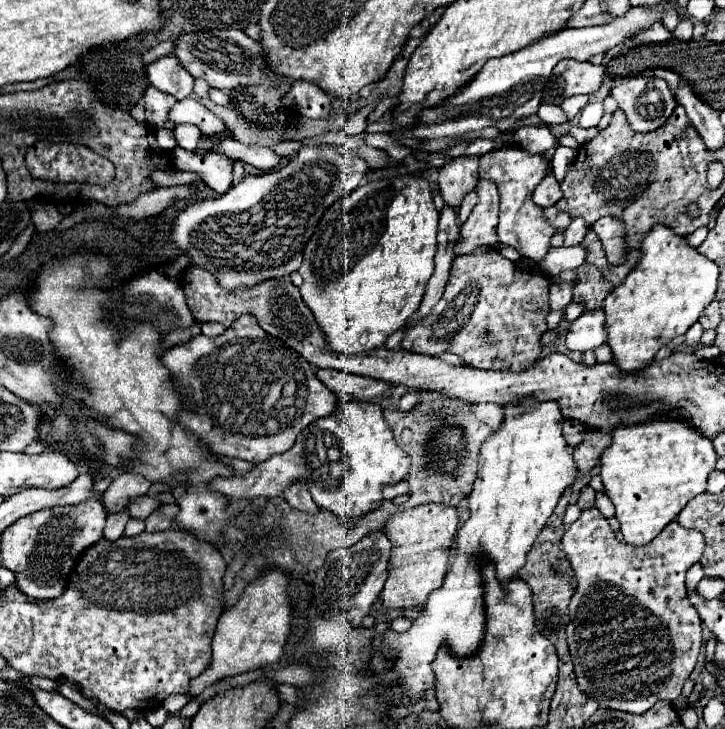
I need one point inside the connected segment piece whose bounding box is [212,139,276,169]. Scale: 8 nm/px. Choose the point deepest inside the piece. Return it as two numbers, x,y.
260,156

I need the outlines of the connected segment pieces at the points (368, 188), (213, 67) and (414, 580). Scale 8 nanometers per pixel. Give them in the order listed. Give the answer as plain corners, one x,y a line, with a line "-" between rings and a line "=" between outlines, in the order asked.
400,175
394,179
382,179
382,181
372,181
366,183
358,189
354,189
352,193
348,193
346,197
338,199
320,219
314,235
310,237
310,241
306,243
304,249
304,261
302,267
298,269
298,273
302,275
304,283
300,287
302,299
304,303
310,307
310,311
316,315
316,321
320,321
320,327
324,331
324,335
328,337
328,343
332,349
336,349
338,353
366,353
374,347
384,345
386,337
394,331
398,331
400,327
406,325
406,321
414,315
414,311
420,307
422,295
424,295
424,287
434,271
434,255
436,255
436,231
438,231
438,211
434,207
432,201
432,193
430,193
430,183
424,175
=
238,29
180,35
176,39
174,55
194,77
202,77
212,87
222,91
232,91
236,87
246,87
250,83
270,83
274,89
278,89
282,83
278,73
268,63
262,45
=
418,505
406,511
400,511
386,519
384,533
392,543
392,553
388,559
388,579
380,593
380,601
386,609
396,609
404,613
406,609
424,609
428,595
444,583
448,571
448,549
452,537
458,529
458,511
456,507
444,505

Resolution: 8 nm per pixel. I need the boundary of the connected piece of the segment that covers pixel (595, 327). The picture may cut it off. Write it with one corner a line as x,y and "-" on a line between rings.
588,311
582,313
568,329
566,335
566,347
570,351
594,351
600,345
606,343
606,321
604,321
604,311

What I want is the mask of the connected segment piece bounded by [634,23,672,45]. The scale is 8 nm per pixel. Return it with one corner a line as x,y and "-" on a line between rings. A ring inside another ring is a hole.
656,23
652,29
640,31
634,39
636,39
636,43
642,45
642,43
662,43
662,41
666,41
670,37
672,37
672,33
662,23

